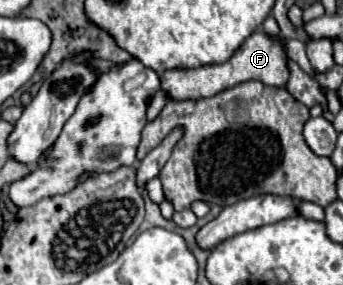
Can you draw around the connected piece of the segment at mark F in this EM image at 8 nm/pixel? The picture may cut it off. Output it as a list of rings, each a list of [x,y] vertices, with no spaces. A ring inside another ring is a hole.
[[[262,30],[250,34],[244,44],[232,54],[230,60],[222,64],[208,64],[192,70],[166,70],[160,74],[160,90],[168,94],[170,100],[200,100],[216,96],[222,90],[228,90],[246,80],[258,80],[266,86],[286,86],[288,68],[286,68],[286,52],[280,42],[266,36]]]

